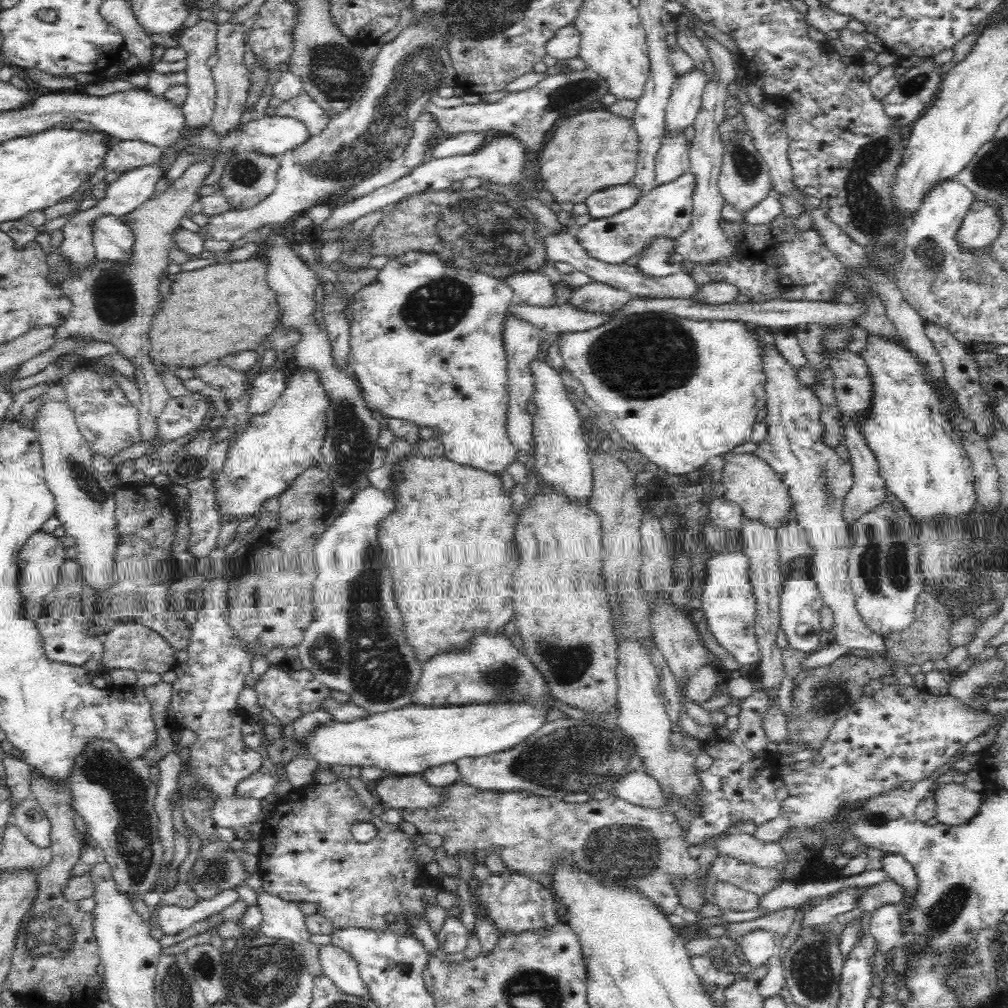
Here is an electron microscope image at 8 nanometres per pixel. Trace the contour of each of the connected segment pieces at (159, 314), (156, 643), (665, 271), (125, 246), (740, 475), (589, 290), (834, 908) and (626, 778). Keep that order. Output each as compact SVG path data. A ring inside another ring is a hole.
M257 257L242 262L214 262L194 272L181 271L166 300L155 312L149 328L148 355L152 363L158 368L164 366L174 370L178 366L184 366L194 369L214 362L226 354L255 350L264 340L264 336L278 326L278 306L272 290L266 284L266 272L266 263Z
M139 623L117 624L103 638L104 653L100 662L110 670L134 670L136 672L156 672L162 674L174 670L177 660L172 649L162 636Z
M654 236L646 242L646 246L636 252L640 260L636 264L639 272L649 278L664 278L681 271L680 263L670 261L670 254L674 254L676 240L665 236Z
M100 216L91 226L91 236L99 260L130 260L134 235L122 218Z
M726 451L721 455L724 460L721 482L723 496L740 506L743 516L761 520L768 526L780 526L792 505L788 485L780 480L776 471L753 453L739 454Z
M592 281L575 288L569 298L569 304L588 312L616 312L628 302L629 292L618 290L605 283Z
M866 886L864 888L847 887L826 897L821 904L815 905L803 914L801 926L806 928L812 924L828 924L828 922L836 921L839 914L856 910L866 889Z
M642 768L631 770L628 774L620 776L612 790L618 802L630 802L638 806L651 806L658 808L664 804L664 797L656 779L650 777Z

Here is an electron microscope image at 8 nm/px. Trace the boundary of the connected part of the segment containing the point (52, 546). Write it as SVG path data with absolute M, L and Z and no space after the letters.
M42 530L36 532L24 543L17 558L18 580L17 586L22 597L23 618L35 622L42 620L44 614L43 600L50 594L60 581L59 568L68 558L67 549L63 547L58 537Z

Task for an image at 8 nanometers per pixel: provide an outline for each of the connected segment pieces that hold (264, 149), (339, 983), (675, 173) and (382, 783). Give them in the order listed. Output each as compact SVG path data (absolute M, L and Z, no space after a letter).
M269 112L267 116L252 119L245 124L238 124L232 132L224 135L222 140L219 140L219 136L212 131L212 127L204 127L204 130L200 132L200 136L196 136L192 140L192 146L199 147L203 150L212 147L212 149L216 149L216 151L220 151L224 155L231 152L240 155L246 151L260 151L260 153L264 153L270 157L278 157L284 154L284 152L288 152L288 150L293 150L302 144L306 144L311 136L308 133L306 125L298 119L278 116Z
M332 944L319 945L319 961L323 974L347 996L371 998L364 980L360 976L357 962L344 950Z
M685 134L663 135L662 148L658 150L655 160L656 186L677 180L682 174L688 172L689 146Z
M386 775L374 784L372 793L387 808L414 810L436 806L442 790L444 787L428 785L421 775Z

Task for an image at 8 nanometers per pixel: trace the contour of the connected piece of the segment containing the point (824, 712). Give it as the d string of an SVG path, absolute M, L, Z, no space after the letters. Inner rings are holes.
M848 654L830 666L800 671L792 686L792 714L787 722L789 734L786 742L806 744L808 749L821 750L834 723L844 718L852 703L864 695L869 681L878 681L891 674L891 662L883 662L883 658L876 654L869 655L871 657L866 658Z

